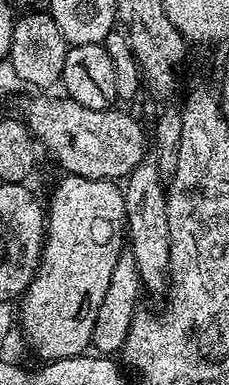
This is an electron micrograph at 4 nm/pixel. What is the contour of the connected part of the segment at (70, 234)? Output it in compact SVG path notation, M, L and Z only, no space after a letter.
M67 174L61 177L52 192L52 201L46 204L46 235L44 248L40 251L40 264L28 288L18 300L19 331L20 328L24 331L25 342L44 362L79 356L91 345L98 306L102 306L106 290L110 290L110 274L114 274L114 262L118 262L126 244L124 193L121 185L110 180Z

